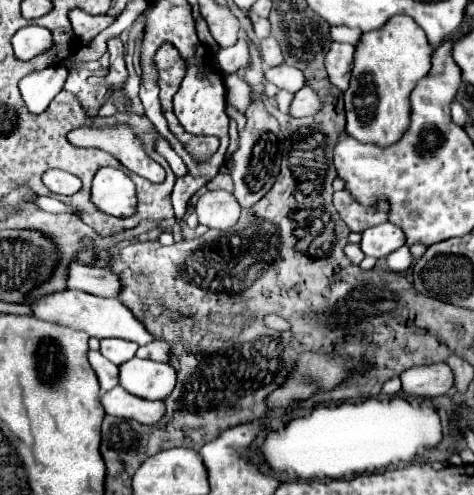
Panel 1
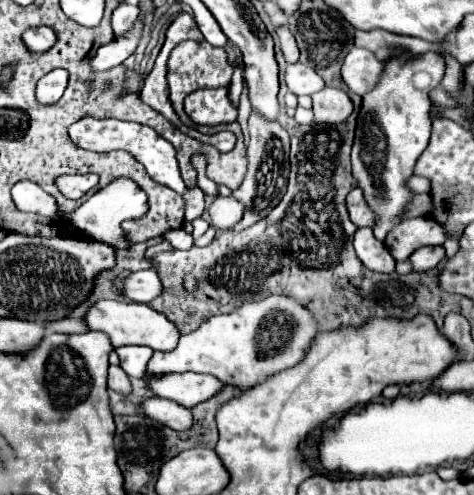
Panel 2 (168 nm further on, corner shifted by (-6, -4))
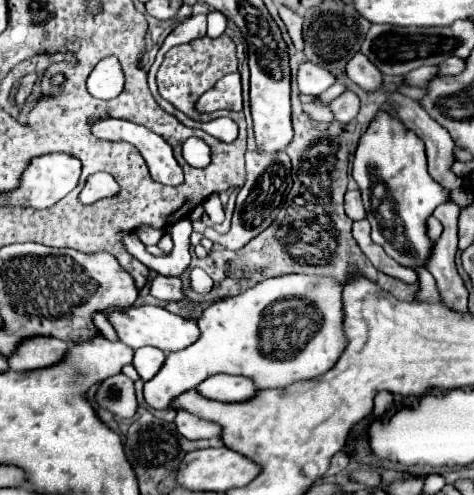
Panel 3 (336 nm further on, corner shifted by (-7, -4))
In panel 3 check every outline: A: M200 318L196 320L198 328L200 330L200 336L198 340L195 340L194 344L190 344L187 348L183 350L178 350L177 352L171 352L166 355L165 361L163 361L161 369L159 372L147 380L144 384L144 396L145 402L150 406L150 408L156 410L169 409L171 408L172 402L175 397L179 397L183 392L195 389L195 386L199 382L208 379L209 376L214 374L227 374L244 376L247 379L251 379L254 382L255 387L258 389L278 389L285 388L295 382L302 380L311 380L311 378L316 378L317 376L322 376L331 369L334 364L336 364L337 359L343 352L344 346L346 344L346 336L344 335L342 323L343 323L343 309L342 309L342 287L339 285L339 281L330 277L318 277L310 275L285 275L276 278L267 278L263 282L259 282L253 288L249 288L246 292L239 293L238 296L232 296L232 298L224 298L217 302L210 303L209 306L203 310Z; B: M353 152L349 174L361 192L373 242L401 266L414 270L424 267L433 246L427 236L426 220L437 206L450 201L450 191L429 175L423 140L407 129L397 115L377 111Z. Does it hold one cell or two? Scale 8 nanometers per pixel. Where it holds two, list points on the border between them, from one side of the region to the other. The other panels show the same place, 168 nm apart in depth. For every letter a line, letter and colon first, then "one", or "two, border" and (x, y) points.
A: one
B: one

